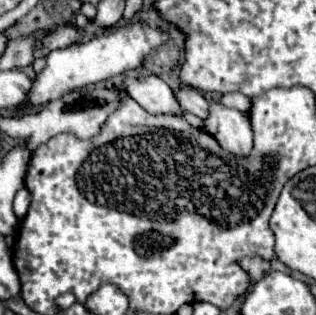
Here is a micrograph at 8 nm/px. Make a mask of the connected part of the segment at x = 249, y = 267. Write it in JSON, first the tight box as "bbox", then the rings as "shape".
{"bbox":[240,259,270,281],"shape":[[[242,259],[240,265],[244,265],[244,269],[248,271],[252,281],[260,281],[270,271],[270,263],[262,261],[262,259]]]}

